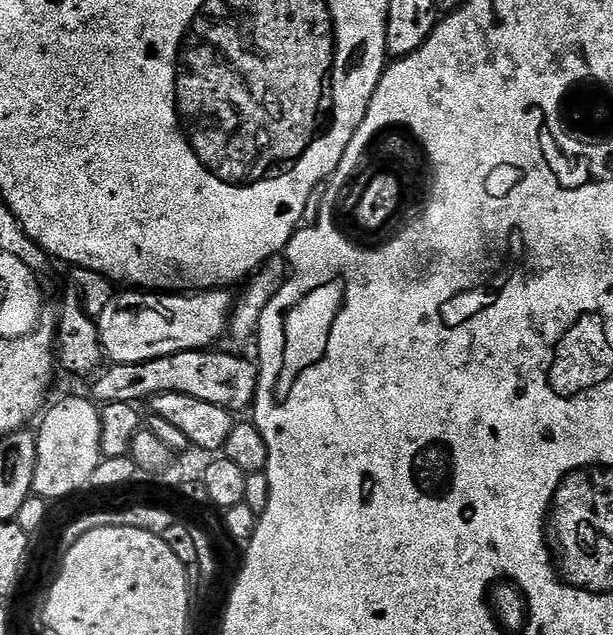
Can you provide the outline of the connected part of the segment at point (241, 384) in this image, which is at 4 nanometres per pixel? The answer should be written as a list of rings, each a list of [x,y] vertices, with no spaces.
[[[219,350],[182,351],[140,363],[116,363],[100,370],[90,380],[90,398],[99,405],[138,404],[139,399],[150,401],[156,395],[181,393],[197,397],[197,401],[209,401],[209,405],[221,405],[232,413],[240,413],[246,407],[248,410],[254,404],[259,388],[259,368],[252,360],[250,363],[239,355],[230,355],[227,351]]]

